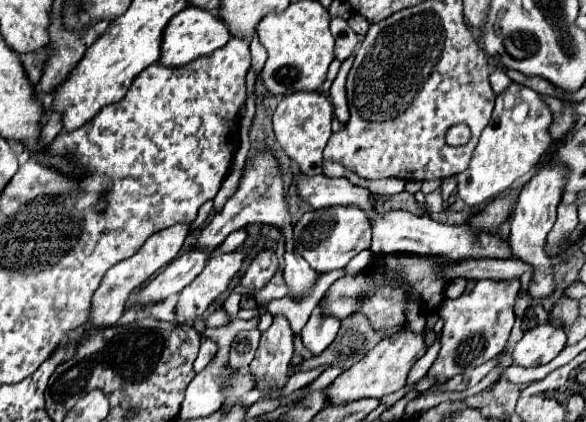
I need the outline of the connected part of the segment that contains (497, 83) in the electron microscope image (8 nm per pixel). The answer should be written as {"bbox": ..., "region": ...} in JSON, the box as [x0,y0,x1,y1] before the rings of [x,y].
{"bbox":[491,69,511,95],"region":[[[491,69],[491,87],[493,87],[495,95],[501,95],[509,85],[511,85],[511,79],[503,71]]]}

